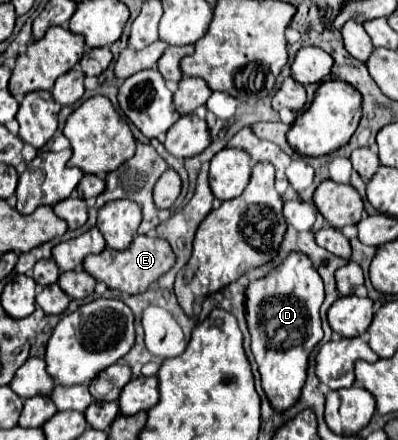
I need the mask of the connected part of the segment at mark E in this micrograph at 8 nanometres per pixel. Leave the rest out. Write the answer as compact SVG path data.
M137 235L133 243L125 251L105 249L97 255L87 255L83 261L83 269L95 279L105 283L109 289L117 289L121 293L143 293L149 289L149 283L157 281L175 265L175 253L165 239L151 239L147 235Z

